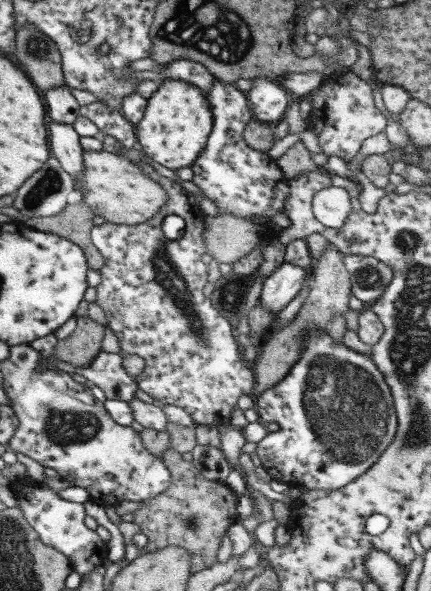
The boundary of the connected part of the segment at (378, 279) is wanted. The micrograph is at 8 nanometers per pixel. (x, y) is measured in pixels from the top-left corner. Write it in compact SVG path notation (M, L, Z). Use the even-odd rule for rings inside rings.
M345 254L343 262L349 274L350 292L366 307L381 296L391 280L389 266L375 258Z

